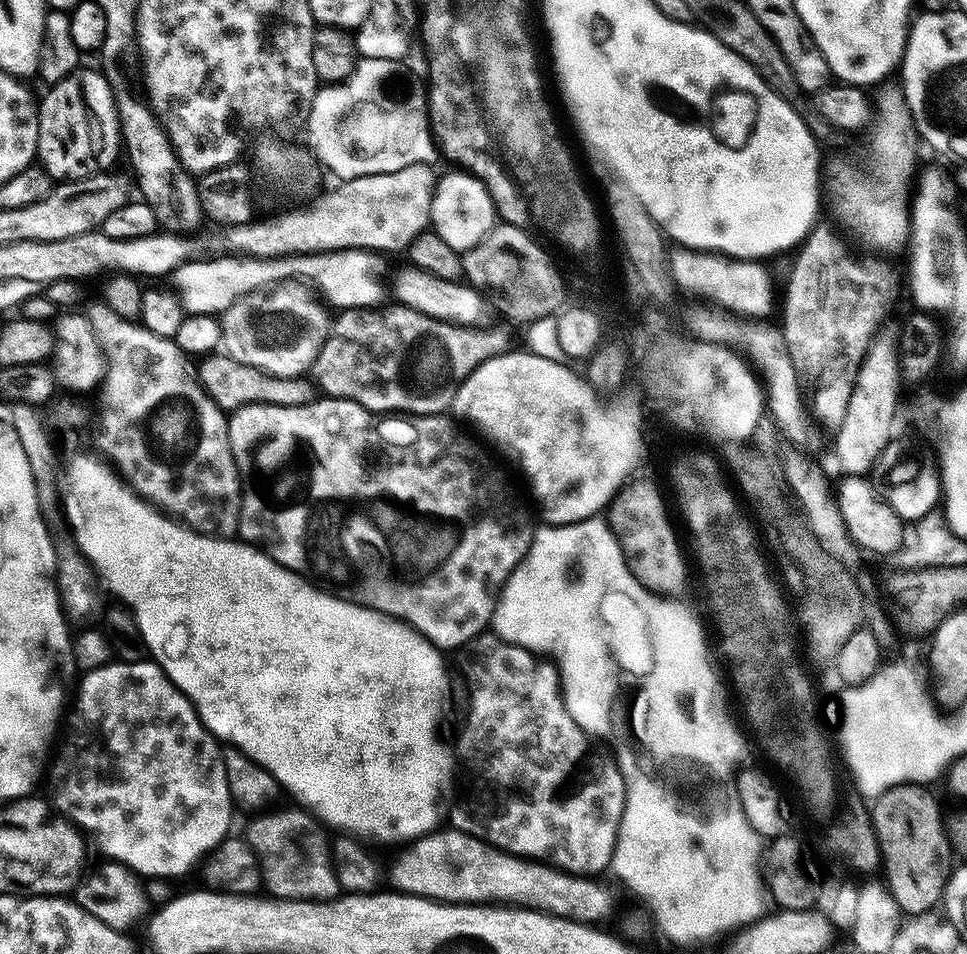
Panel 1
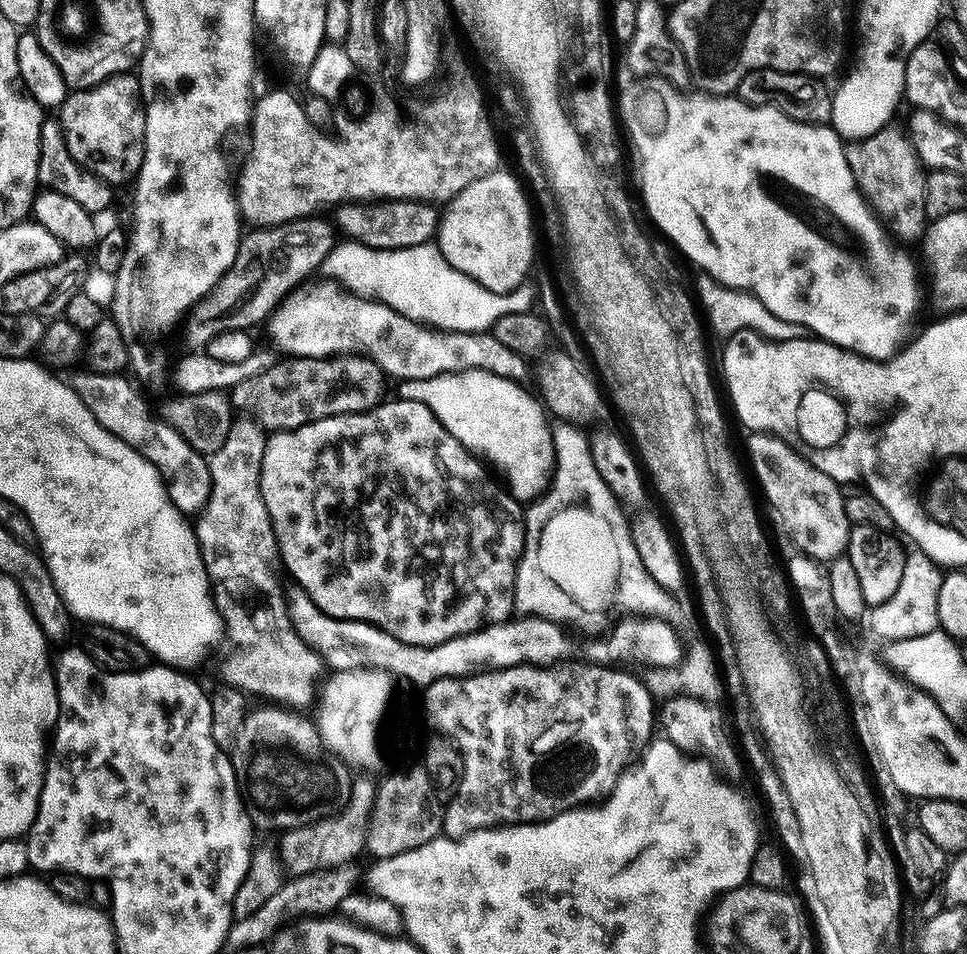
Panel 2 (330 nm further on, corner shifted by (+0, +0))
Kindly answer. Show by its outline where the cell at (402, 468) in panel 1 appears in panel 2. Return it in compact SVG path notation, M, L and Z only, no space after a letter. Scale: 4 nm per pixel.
M388 398L377 404L369 412L351 412L345 416L331 416L330 418L315 420L306 426L298 426L294 430L271 433L266 442L266 450L262 454L260 485L262 486L262 498L266 502L266 510L270 514L270 522L276 535L276 550L279 563L284 563L285 570L296 579L293 581L295 581L299 588L306 590L306 594L310 594L310 598L314 602L314 606L318 606L318 610L322 610L334 618L361 620L367 624L373 624L373 626L382 629L386 634L398 638L403 644L413 644L414 646L425 648L426 646L441 644L455 636L465 636L468 632L477 632L480 628L485 628L488 624L503 624L505 620L513 615L516 607L516 571L520 565L520 555L524 553L525 509L522 507L521 501L515 500L512 497L511 491L507 487L501 486L499 488L492 481L491 475L493 476L493 473L473 453L464 448L462 442L458 442L458 438L451 436L446 430L446 426L442 426L442 422L438 422L438 418L434 418L434 414L425 404L407 398L401 398L401 400L391 400L391 398Z

